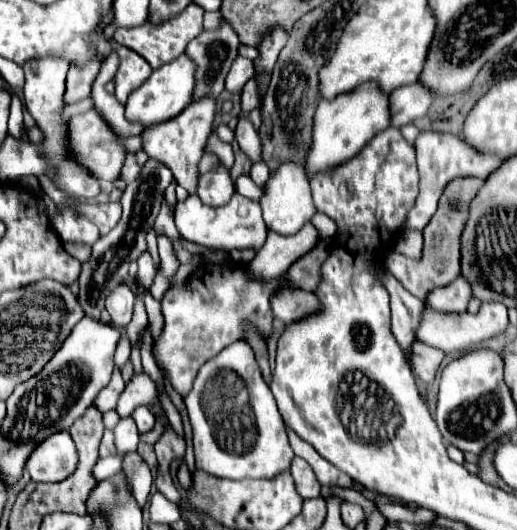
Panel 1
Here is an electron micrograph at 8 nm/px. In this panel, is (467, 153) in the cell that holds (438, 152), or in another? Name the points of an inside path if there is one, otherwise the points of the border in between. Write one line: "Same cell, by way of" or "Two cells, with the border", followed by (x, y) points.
Same cell, by way of (452, 145)

